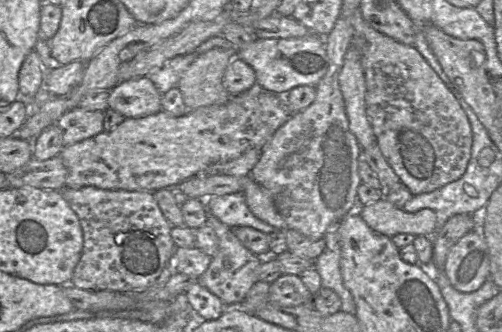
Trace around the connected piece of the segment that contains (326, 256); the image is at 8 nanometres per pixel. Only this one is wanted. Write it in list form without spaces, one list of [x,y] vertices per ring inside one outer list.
[[[331,229],[324,236],[325,249],[314,260],[314,268],[320,275],[321,287],[333,290],[341,300],[343,312],[355,315],[356,305],[350,291],[344,286],[340,271],[340,245],[335,229]]]

